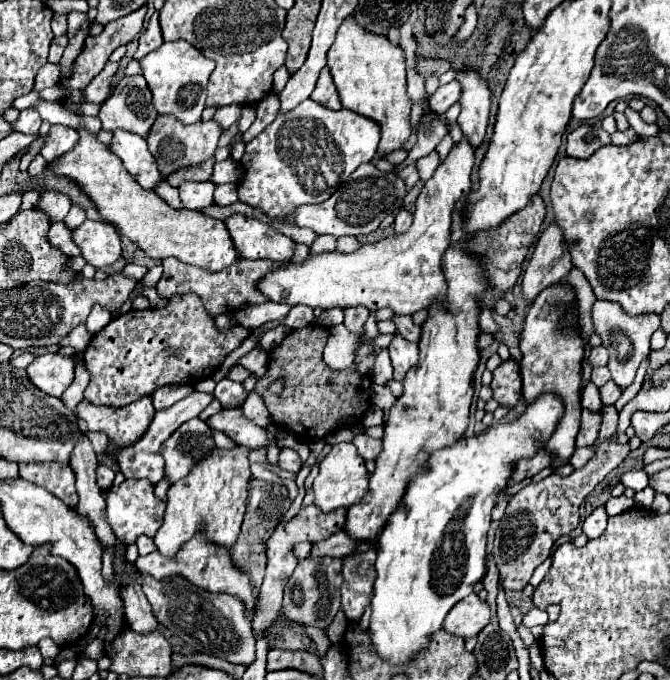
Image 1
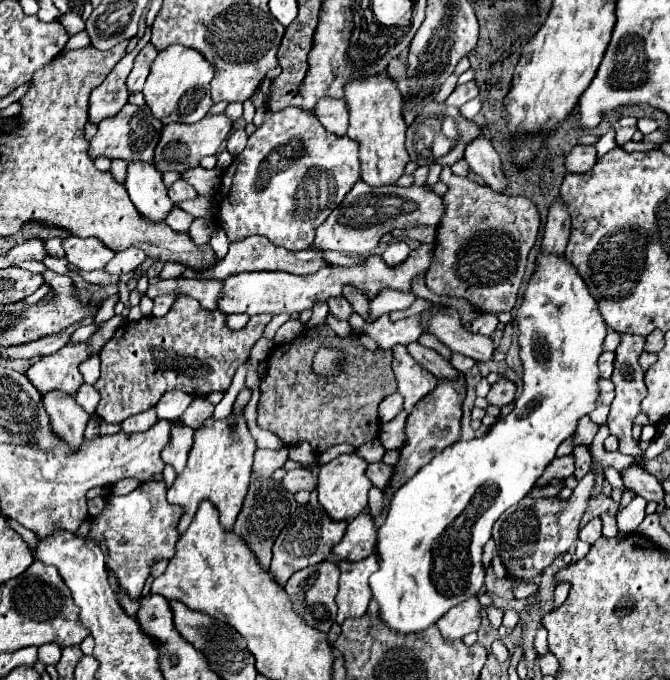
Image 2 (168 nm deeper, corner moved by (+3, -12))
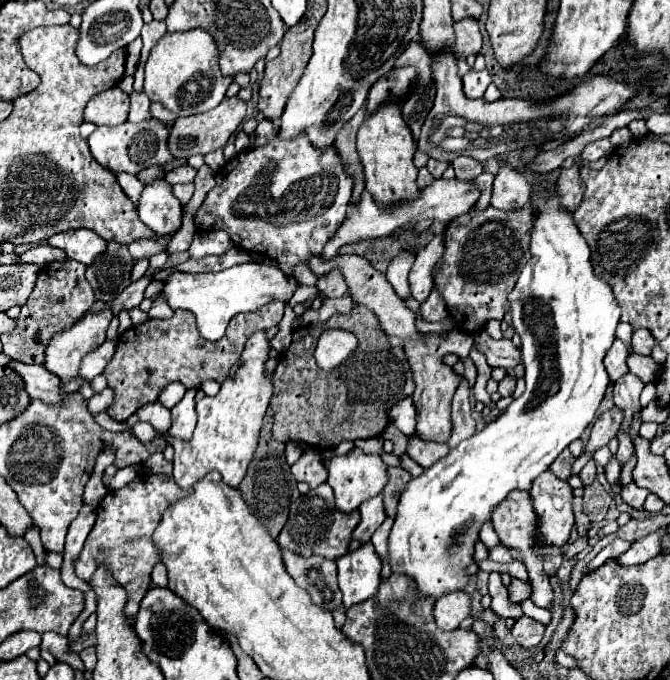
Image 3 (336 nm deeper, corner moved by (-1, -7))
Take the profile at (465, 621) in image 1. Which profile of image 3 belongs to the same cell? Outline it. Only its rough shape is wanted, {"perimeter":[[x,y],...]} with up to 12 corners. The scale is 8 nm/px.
{"perimeter":[[445,593],[435,601],[435,623],[453,631],[471,615],[471,597]]}

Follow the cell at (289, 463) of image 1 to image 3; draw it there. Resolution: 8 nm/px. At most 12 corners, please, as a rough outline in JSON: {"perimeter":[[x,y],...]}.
{"perimeter":[[307,447],[291,467],[311,489],[327,481],[327,467],[315,447]]}

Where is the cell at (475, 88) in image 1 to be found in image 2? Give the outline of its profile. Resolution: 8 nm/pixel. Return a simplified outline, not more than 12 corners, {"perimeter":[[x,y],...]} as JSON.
{"perimeter":[[479,134],[465,146],[469,168],[495,192],[507,180],[499,154]]}

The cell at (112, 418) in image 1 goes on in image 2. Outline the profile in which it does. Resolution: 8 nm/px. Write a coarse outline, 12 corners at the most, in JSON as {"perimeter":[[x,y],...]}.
{"perimeter":[[145,410],[121,422],[123,432],[145,432],[155,424],[155,410]]}

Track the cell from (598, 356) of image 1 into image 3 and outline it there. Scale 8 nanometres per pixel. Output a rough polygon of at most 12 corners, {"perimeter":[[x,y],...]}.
{"perimeter":[[615,339],[605,355],[613,383],[627,373],[627,345]]}

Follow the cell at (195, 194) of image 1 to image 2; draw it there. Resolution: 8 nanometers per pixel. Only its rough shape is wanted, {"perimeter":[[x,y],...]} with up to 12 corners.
{"perimeter":[[177,180],[169,188],[173,204],[193,200],[195,188],[185,180]]}

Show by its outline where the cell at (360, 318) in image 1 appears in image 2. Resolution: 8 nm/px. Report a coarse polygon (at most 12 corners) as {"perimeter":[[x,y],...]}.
{"perimeter":[[331,300],[329,312],[337,320],[349,320],[353,306],[343,300]]}

